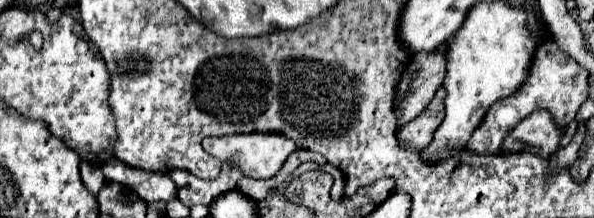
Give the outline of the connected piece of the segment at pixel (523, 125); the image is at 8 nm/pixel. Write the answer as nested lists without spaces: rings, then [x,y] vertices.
[[[533,111],[505,139],[503,151],[529,151],[549,157],[559,149],[561,129],[549,111]]]

